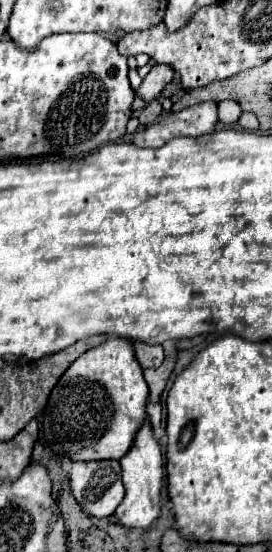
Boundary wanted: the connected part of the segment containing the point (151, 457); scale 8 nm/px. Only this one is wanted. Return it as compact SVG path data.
M149 418L143 420L143 426L139 428L133 446L129 454L125 454L121 460L121 474L123 474L123 484L125 484L125 498L115 510L115 516L121 520L125 528L149 528L161 510L159 504L159 492L163 484L163 456L159 448L159 440L153 436L153 428Z

